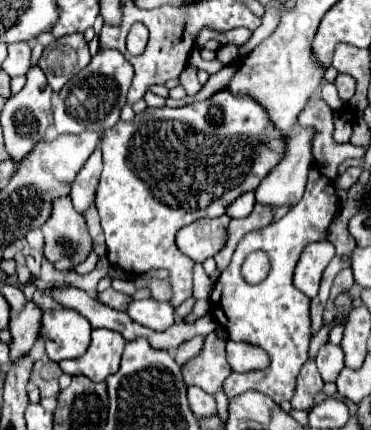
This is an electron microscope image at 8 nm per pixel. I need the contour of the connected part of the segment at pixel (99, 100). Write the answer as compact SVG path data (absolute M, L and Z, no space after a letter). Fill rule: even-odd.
M99 49L97 55L91 57L89 65L83 67L77 75L73 75L69 83L59 91L55 99L55 109L53 109L57 133L83 133L83 131L99 133L99 131L111 129L119 121L119 113L127 103L127 91L131 87L131 79L133 79L133 67L117 49Z

